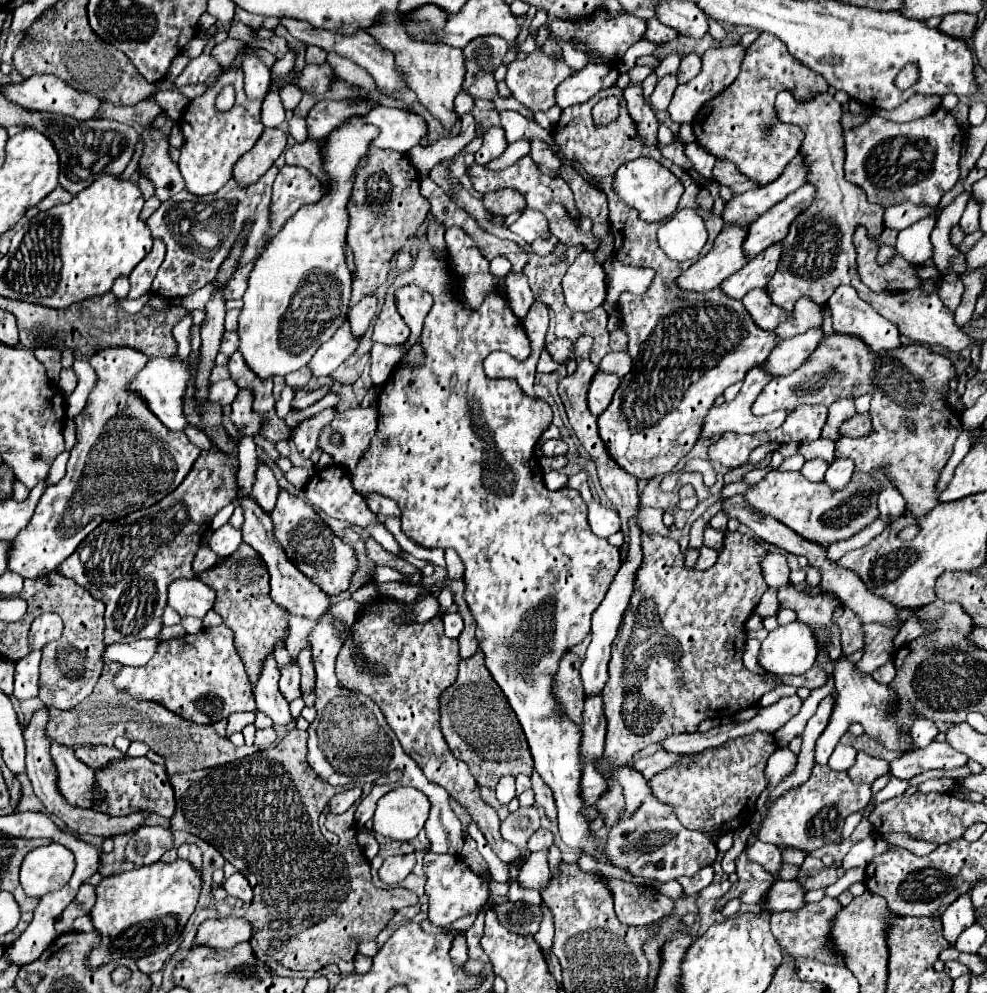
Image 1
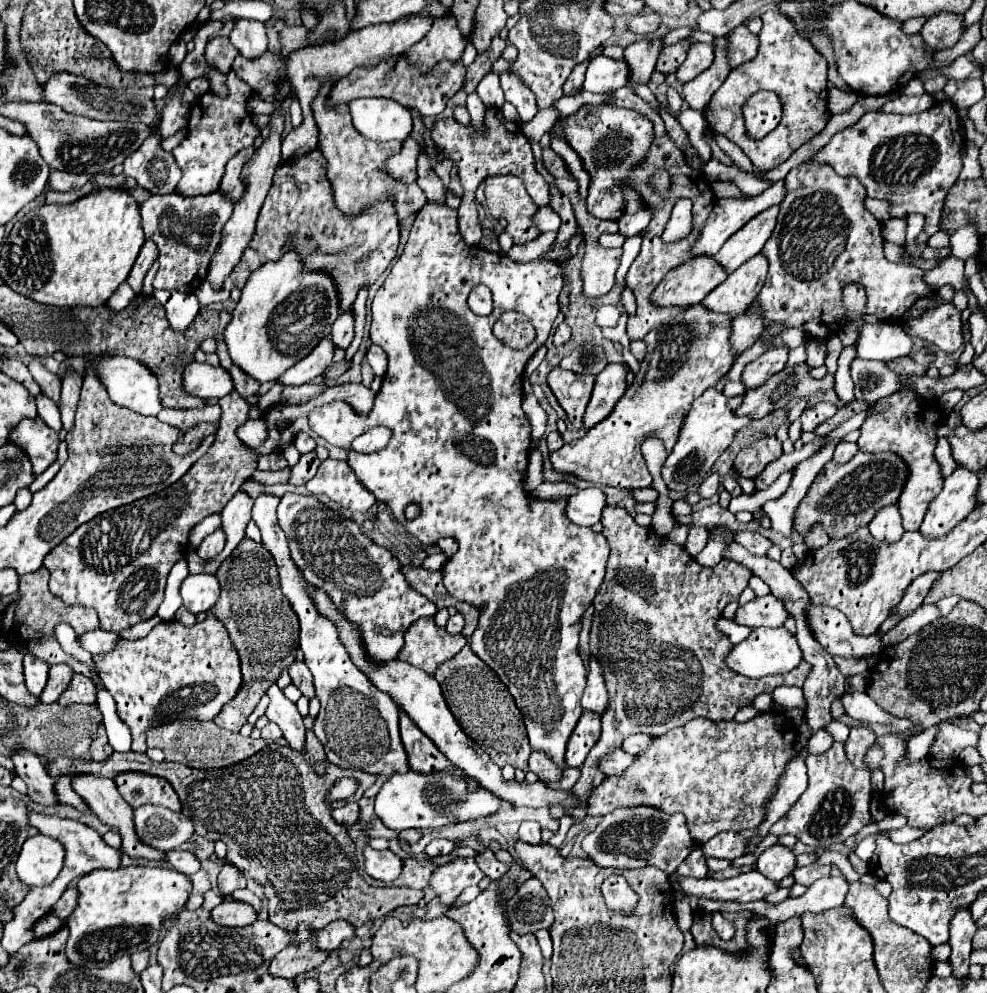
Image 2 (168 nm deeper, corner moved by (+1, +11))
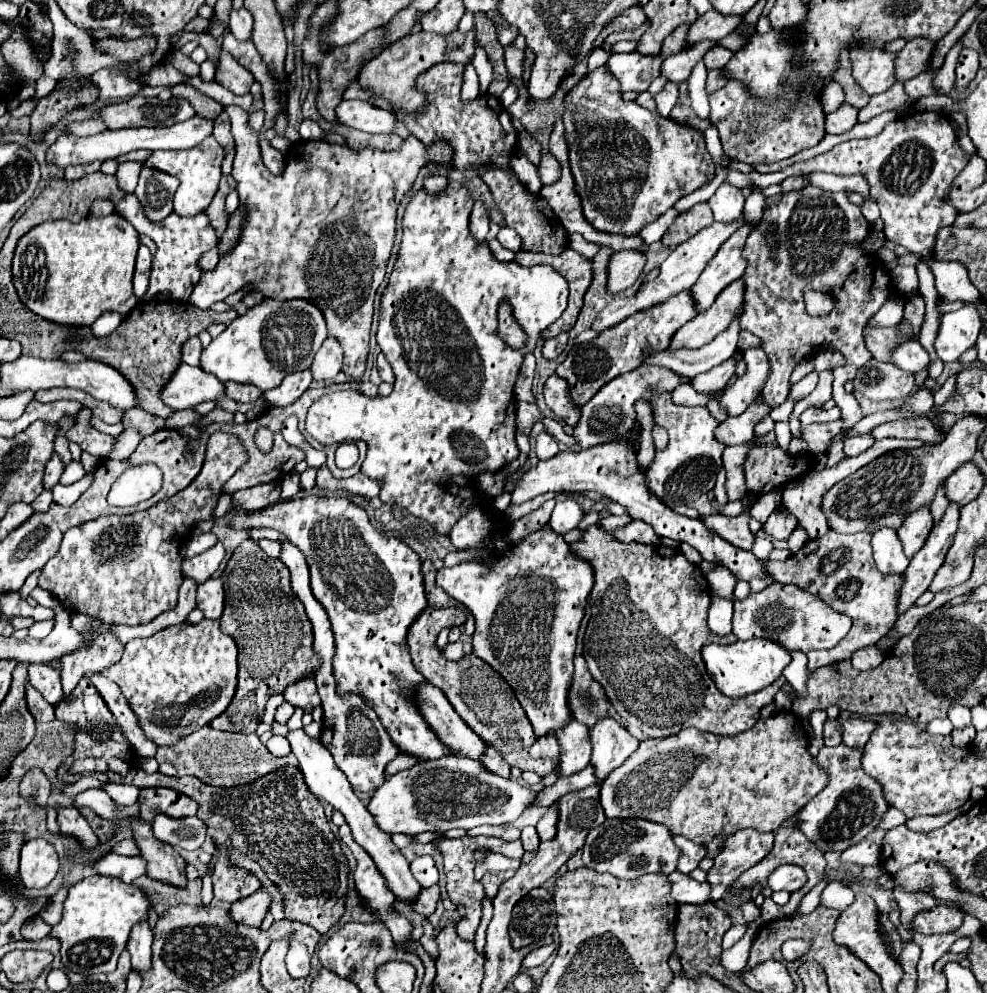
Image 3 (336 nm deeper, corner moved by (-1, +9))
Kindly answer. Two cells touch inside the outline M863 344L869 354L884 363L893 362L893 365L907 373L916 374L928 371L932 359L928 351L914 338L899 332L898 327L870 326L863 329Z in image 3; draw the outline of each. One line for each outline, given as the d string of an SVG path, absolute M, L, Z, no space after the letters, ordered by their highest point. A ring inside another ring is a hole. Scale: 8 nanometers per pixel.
M866 324L863 329L863 344L875 361L893 362L894 350L908 340L906 334L899 332L897 326L881 327Z
M909 338L893 352L893 365L910 374L928 371L931 363L928 351L914 338Z

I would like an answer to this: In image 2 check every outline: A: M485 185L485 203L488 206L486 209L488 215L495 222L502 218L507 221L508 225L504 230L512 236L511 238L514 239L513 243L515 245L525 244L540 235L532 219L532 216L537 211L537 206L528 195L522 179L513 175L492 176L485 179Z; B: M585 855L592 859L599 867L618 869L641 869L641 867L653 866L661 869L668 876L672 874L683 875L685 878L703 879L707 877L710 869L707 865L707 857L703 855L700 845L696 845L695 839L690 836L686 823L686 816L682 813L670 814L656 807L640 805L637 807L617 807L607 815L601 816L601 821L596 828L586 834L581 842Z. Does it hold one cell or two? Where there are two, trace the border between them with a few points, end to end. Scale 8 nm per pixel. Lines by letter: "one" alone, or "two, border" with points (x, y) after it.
A: one
B: two, border (696, 845), (677, 867), (676, 872)

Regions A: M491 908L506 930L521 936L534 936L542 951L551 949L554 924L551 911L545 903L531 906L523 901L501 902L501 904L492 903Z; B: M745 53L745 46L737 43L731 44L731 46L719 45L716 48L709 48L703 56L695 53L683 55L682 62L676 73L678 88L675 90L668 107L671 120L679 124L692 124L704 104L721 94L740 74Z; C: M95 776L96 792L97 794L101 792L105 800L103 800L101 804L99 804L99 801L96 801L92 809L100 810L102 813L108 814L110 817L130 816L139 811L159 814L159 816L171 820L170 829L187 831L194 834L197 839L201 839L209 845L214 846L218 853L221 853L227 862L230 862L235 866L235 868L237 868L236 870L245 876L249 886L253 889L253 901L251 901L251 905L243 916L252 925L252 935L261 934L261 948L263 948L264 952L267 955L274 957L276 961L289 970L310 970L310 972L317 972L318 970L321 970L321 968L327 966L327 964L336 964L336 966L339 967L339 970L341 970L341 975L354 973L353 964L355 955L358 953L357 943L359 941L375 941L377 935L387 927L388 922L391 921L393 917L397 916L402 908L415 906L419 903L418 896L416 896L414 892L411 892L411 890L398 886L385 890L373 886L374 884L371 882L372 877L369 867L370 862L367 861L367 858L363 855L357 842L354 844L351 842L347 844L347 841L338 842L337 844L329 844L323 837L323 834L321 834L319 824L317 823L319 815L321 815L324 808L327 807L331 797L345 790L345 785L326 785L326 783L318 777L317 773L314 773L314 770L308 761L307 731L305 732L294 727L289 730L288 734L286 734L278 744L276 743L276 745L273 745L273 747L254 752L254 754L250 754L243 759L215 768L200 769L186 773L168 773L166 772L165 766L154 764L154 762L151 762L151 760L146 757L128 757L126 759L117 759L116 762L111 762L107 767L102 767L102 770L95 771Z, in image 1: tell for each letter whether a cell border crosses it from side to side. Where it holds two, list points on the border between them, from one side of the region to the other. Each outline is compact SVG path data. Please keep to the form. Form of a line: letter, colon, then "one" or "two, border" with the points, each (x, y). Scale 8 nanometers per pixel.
A: two, border (540, 904), (542, 917), (539, 928), (534, 935)
B: two, border (702, 56), (701, 69), (688, 81), (678, 85)
C: two, border (168, 773), (168, 781), (173, 790), (175, 800), (175, 811), (171, 819)

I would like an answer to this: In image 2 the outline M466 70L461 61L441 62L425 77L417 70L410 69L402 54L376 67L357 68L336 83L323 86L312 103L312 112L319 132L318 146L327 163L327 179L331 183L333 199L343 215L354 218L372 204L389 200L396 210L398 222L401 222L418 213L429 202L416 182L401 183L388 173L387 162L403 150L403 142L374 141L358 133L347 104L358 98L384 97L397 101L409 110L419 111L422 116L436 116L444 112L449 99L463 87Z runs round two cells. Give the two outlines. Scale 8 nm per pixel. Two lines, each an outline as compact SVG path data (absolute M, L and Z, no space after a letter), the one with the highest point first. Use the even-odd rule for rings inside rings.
M402 54L387 59L387 62L381 62L376 67L357 68L344 78L338 79L332 84L332 88L329 88L328 96L325 98L325 108L343 106L358 98L384 97L397 101L409 110L419 111L422 116L436 116L444 112L449 99L463 87L466 70L461 61L441 62L425 77L418 74L417 70L410 69Z
M332 84L323 86L312 103L312 112L319 132L318 146L327 163L327 179L331 183L336 208L348 218L354 218L372 204L389 200L396 210L398 222L418 213L429 202L423 189L416 182L401 183L399 179L391 177L387 170L387 162L403 150L403 142L374 141L358 133L347 104L325 108L329 88L332 88Z

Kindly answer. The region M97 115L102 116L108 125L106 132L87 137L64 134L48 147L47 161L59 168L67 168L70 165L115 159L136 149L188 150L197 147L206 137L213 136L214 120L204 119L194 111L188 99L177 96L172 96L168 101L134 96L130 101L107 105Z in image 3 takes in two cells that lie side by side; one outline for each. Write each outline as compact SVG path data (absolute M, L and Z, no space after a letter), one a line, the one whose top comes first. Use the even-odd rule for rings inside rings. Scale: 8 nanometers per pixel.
M134 96L130 101L107 105L97 113L108 125L108 130L170 127L196 114L188 99L177 96L168 101Z
M196 114L195 117L175 123L163 128L131 128L120 130L107 130L87 137L77 137L75 134L64 134L57 138L47 150L47 161L56 164L59 168L67 168L70 165L82 165L93 161L103 162L115 159L129 151L136 149L156 150L188 150L197 147L206 137L213 136L214 120L204 119Z

